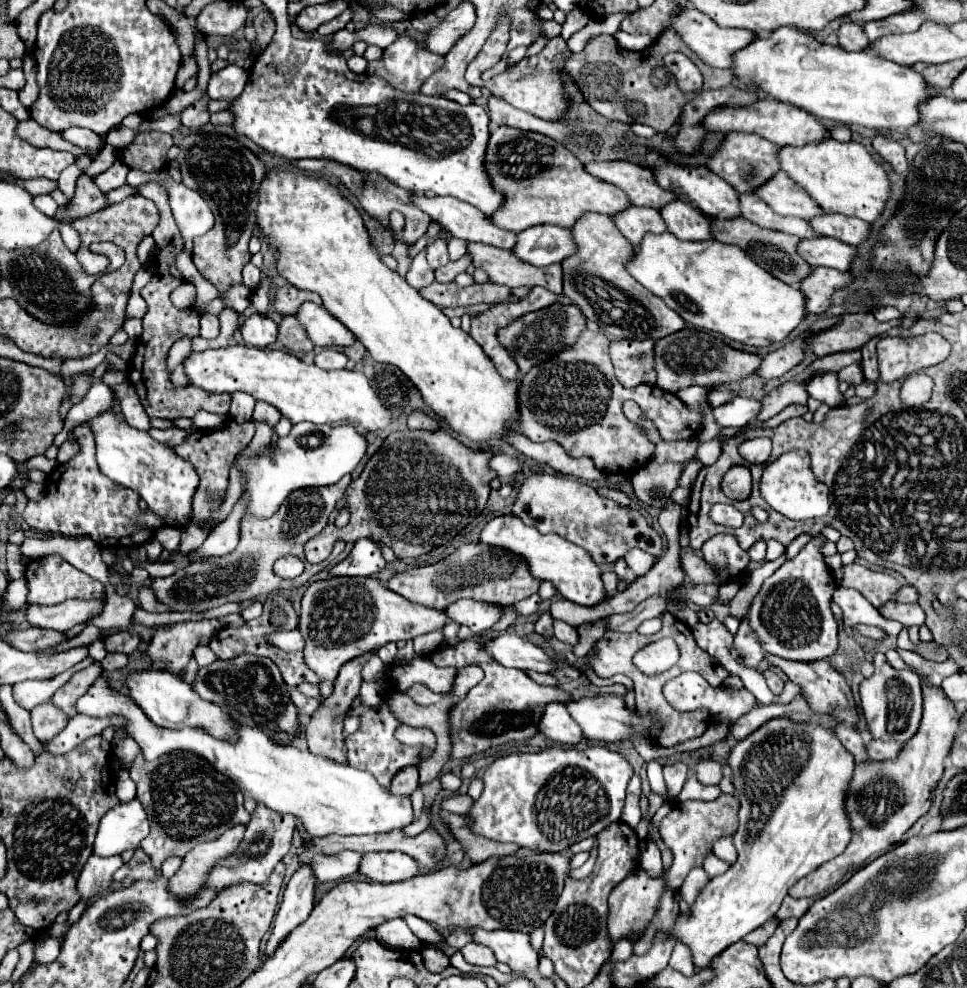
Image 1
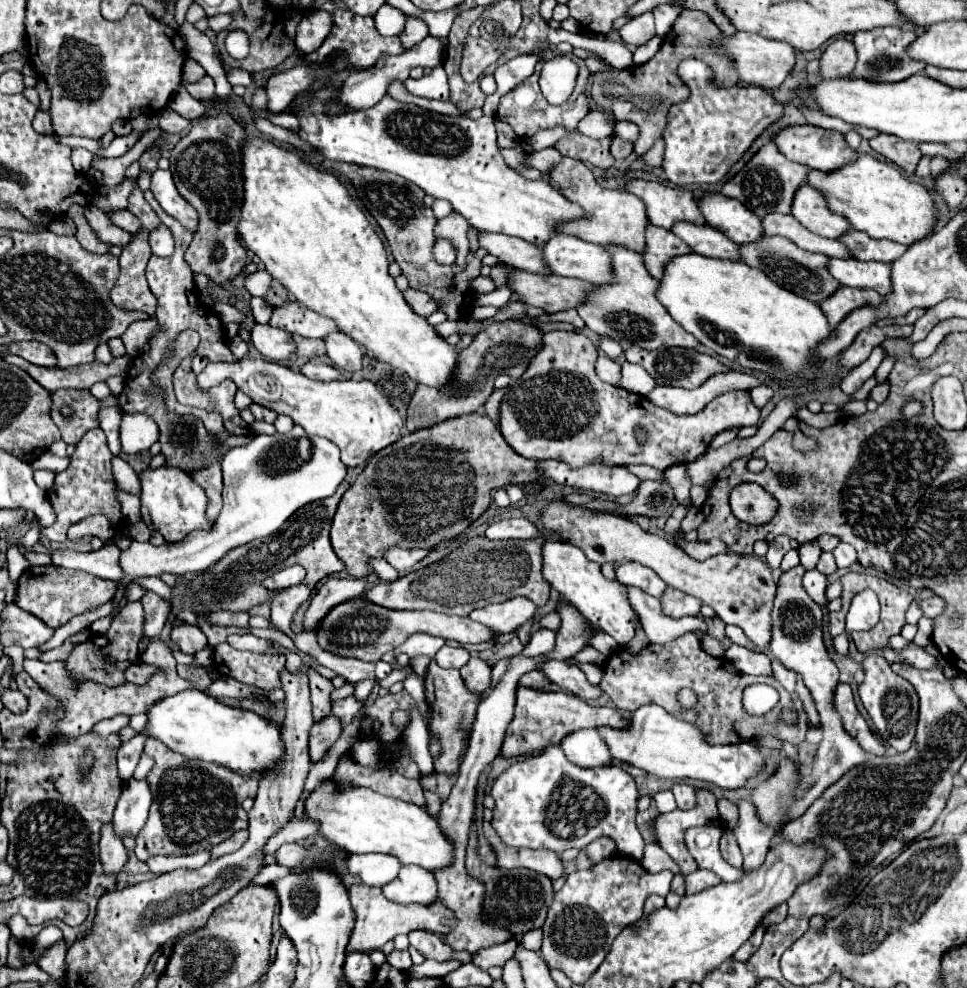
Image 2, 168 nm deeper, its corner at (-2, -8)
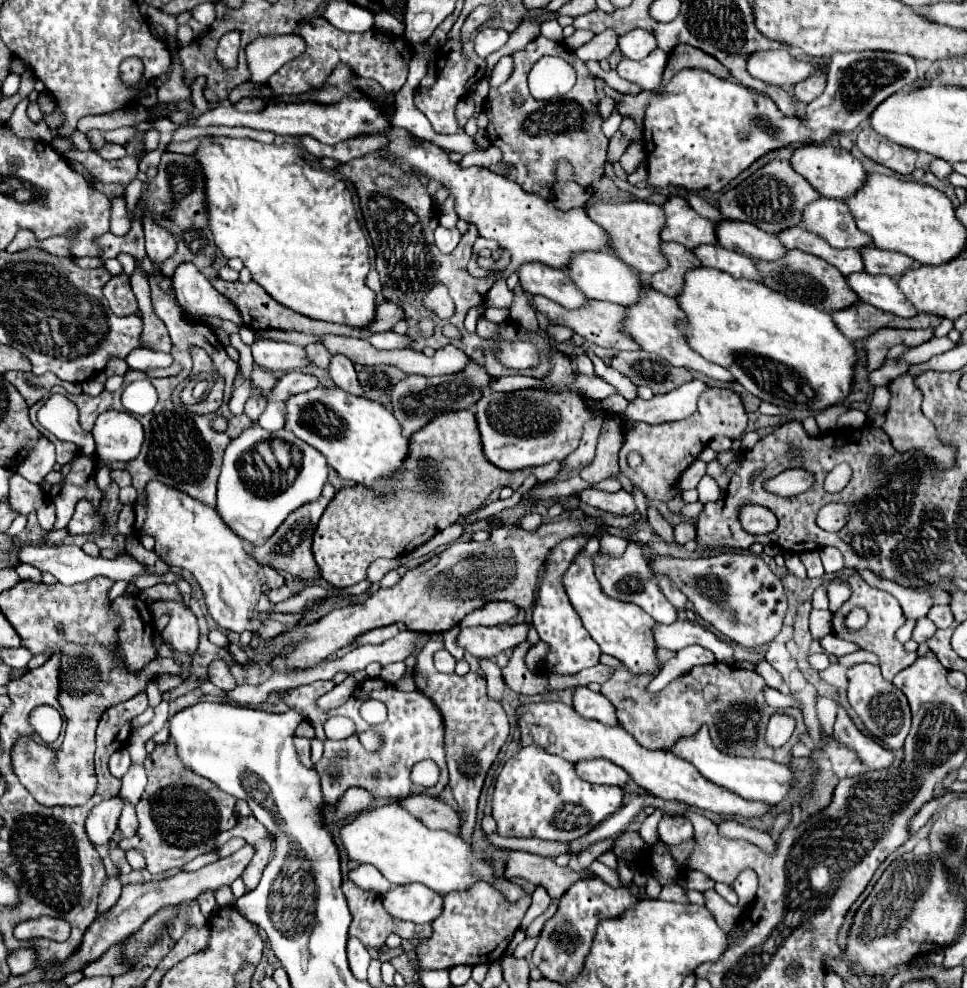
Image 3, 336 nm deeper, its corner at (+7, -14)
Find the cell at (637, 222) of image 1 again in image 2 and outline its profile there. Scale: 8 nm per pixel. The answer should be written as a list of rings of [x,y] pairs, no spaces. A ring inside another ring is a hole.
[[[651,224],[647,226],[647,250],[643,254],[643,260],[653,278],[657,280],[663,278],[663,270],[671,262],[671,258],[681,254],[691,254],[691,252],[693,250],[671,230],[663,230]]]

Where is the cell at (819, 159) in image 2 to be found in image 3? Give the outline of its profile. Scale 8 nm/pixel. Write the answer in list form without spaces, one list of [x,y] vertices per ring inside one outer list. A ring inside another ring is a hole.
[[[804,144],[804,146],[798,146],[794,150],[792,158],[790,158],[790,164],[798,174],[802,174],[812,184],[812,188],[816,188],[816,192],[820,196],[826,196],[826,198],[852,196],[860,188],[860,184],[864,182],[864,176],[866,176],[860,160],[856,160],[848,150],[834,148],[830,144],[822,144],[822,146]]]

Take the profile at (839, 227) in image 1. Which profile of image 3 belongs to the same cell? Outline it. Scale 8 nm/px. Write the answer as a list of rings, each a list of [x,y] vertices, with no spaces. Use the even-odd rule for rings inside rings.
[[[874,246],[860,248],[858,252],[866,264],[864,270],[868,274],[886,274],[886,276],[898,278],[902,272],[906,272],[914,264],[910,256],[902,256],[898,252],[888,252],[888,250],[878,250]]]

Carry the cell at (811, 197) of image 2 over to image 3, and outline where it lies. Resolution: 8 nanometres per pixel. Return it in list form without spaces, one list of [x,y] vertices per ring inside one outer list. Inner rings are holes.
[[[818,198],[802,212],[802,226],[822,236],[834,248],[862,248],[870,244],[870,236],[860,232],[842,200]]]

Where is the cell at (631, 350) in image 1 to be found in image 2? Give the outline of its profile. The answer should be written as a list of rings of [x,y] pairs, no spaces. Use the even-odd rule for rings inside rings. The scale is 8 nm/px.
[[[601,354],[595,362],[595,372],[597,376],[603,380],[603,382],[609,382],[613,386],[619,384],[619,370],[621,370],[621,364],[617,364],[615,360],[611,360],[609,356]]]

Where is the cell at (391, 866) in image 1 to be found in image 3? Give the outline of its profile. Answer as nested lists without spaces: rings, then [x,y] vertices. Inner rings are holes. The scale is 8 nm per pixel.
[[[422,884],[392,886],[390,892],[382,894],[382,904],[390,916],[414,924],[434,922],[442,912],[442,896]]]

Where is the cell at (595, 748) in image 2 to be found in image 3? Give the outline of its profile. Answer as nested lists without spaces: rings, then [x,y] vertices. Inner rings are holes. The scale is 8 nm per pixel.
[[[606,758],[598,760],[580,760],[574,764],[578,776],[592,784],[610,784],[610,786],[624,786],[628,782],[628,774],[618,768],[614,762]]]

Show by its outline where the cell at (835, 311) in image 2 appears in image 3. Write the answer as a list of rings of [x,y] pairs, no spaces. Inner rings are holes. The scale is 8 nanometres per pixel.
[[[858,302],[856,308],[844,308],[842,312],[832,312],[834,324],[850,340],[862,340],[864,336],[876,332],[878,328],[936,328],[942,318],[934,314],[918,314],[914,318],[894,316],[892,312],[882,312],[870,304]]]

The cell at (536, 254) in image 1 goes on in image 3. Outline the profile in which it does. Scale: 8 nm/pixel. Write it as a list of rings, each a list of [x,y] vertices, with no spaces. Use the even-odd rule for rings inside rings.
[[[576,252],[570,258],[566,274],[570,276],[570,280],[574,280],[578,290],[584,292],[588,298],[606,300],[606,302],[614,302],[622,306],[630,306],[638,300],[640,274],[610,252]]]

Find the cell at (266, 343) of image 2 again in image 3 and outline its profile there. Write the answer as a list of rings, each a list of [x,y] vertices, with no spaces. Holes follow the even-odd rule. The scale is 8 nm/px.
[[[266,338],[254,340],[252,356],[258,366],[268,368],[268,370],[282,370],[282,372],[288,372],[294,368],[304,368],[310,364],[302,346],[266,340]]]

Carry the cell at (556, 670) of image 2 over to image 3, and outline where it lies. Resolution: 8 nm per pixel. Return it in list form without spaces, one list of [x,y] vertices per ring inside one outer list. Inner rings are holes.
[[[578,686],[572,692],[572,702],[574,702],[574,710],[584,718],[592,718],[592,720],[596,718],[610,726],[618,724],[614,706],[600,692],[592,692],[586,686]]]

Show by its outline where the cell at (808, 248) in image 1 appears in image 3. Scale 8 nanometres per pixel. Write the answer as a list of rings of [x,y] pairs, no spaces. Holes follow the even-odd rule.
[[[856,272],[846,276],[846,282],[850,284],[850,288],[854,288],[862,302],[868,302],[884,312],[892,312],[904,318],[918,314],[898,290],[896,280],[890,276],[870,276],[866,272]]]

